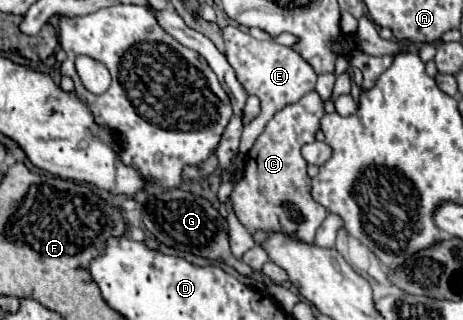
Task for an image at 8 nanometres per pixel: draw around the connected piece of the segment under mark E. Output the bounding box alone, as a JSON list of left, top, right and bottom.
[223,25,317,155]

